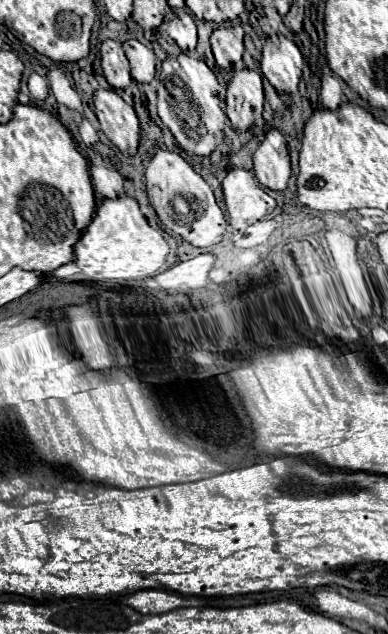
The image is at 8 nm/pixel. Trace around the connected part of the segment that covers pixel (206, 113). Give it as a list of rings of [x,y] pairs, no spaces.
[[[186,54],[170,56],[162,64],[160,72],[160,90],[158,90],[158,116],[170,128],[178,146],[184,152],[208,156],[224,140],[226,114],[218,98],[218,80],[214,72],[206,66],[204,60],[194,60]]]

